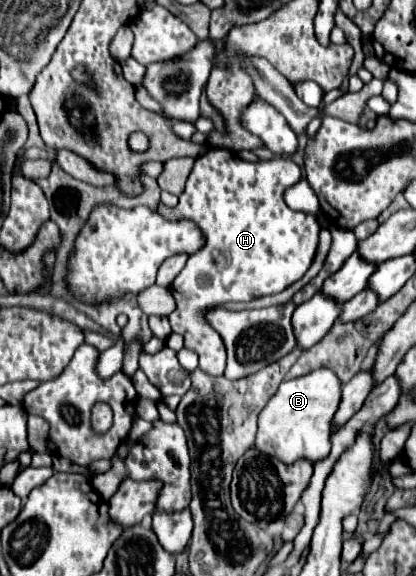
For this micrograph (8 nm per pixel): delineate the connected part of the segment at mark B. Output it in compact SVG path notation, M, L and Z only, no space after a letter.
M319 369L305 377L283 381L265 409L259 413L259 429L255 449L275 457L283 463L307 459L311 463L323 461L329 455L329 423L341 399L341 383L331 369Z

